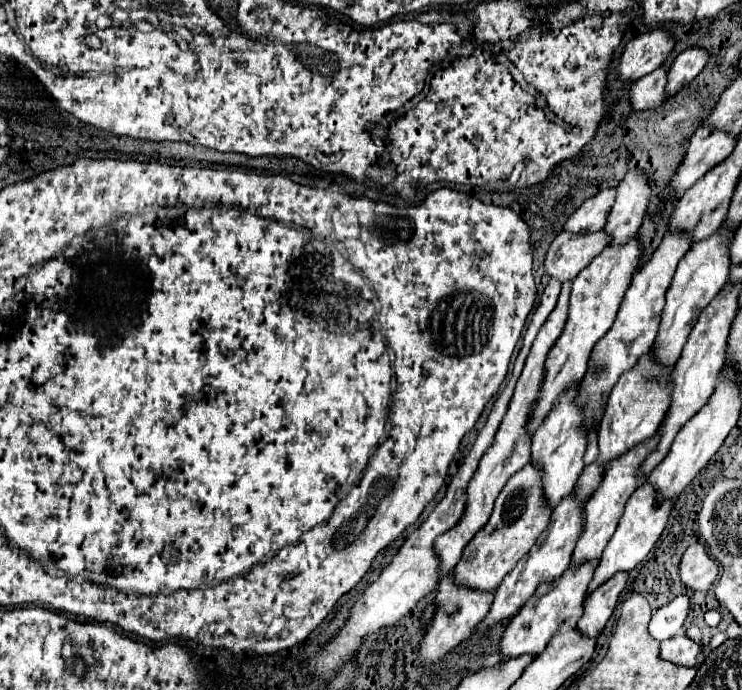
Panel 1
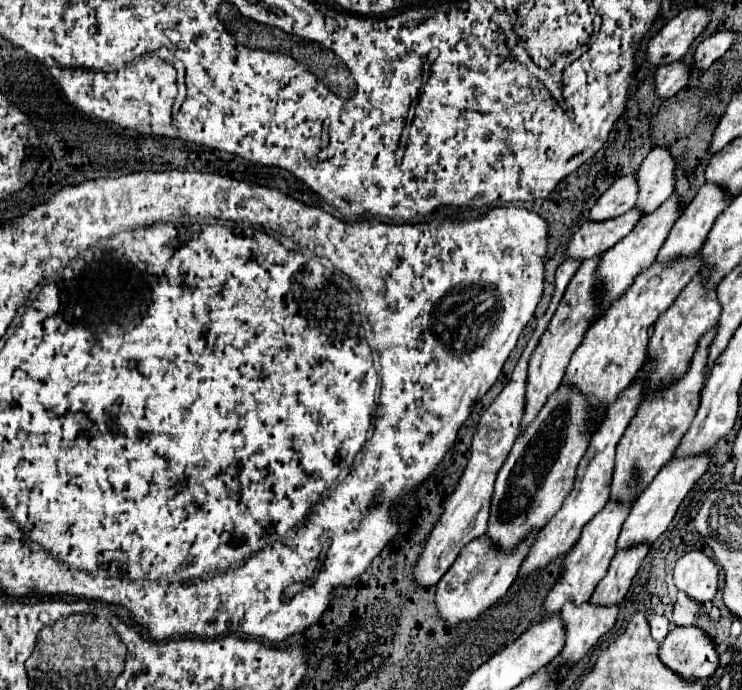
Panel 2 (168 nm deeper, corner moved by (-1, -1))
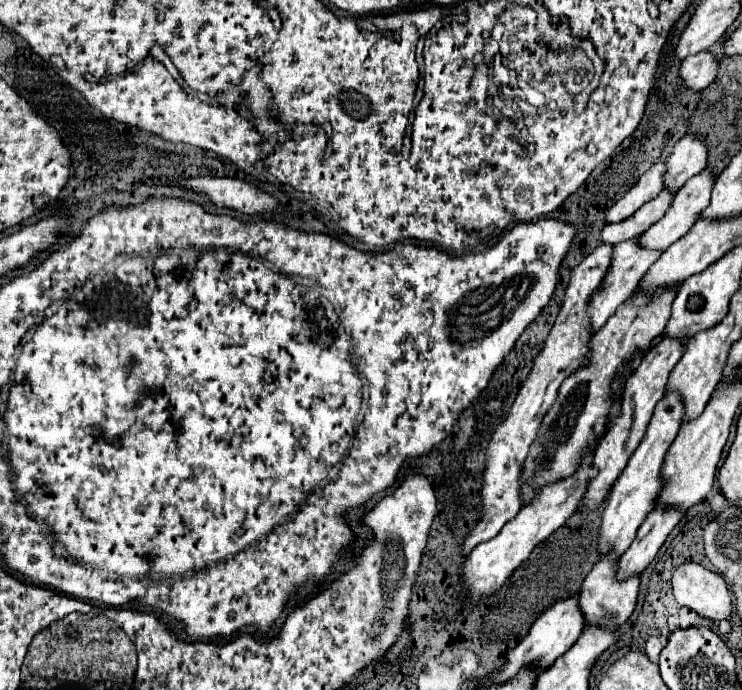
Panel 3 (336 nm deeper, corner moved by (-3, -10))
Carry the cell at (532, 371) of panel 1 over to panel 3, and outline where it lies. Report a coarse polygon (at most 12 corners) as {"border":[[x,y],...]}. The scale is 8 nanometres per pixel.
{"border":[[618,243],[612,267],[592,295],[594,331],[624,303],[662,251]]}

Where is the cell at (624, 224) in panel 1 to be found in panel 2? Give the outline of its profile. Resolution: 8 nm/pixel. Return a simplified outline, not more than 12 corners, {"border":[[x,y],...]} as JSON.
{"border":[[654,148],[636,172],[636,210],[652,214],[674,192],[674,160]]}

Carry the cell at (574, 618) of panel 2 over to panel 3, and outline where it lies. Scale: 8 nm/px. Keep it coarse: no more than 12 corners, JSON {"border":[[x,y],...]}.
{"border":[[606,553],[580,589],[586,621],[620,627],[638,601],[640,577],[616,579]]}

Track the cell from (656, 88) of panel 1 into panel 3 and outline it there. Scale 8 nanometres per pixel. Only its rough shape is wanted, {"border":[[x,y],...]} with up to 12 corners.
{"border":[[700,51],[682,61],[686,87],[702,91],[716,79],[720,59]]}

